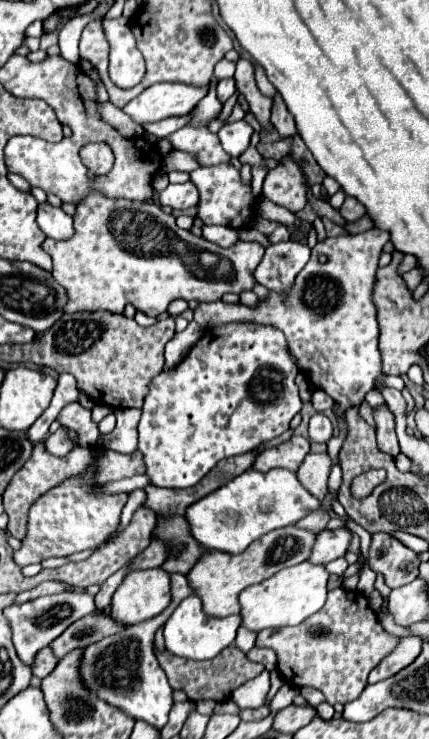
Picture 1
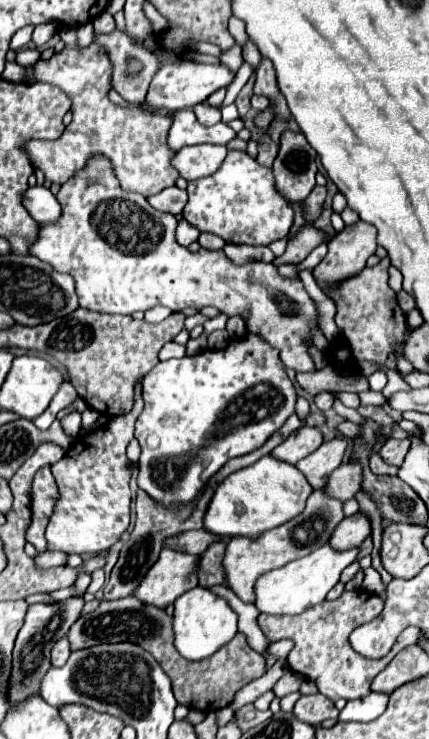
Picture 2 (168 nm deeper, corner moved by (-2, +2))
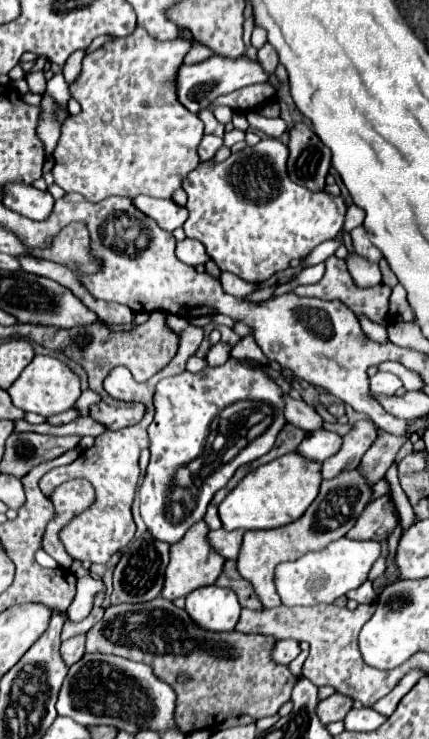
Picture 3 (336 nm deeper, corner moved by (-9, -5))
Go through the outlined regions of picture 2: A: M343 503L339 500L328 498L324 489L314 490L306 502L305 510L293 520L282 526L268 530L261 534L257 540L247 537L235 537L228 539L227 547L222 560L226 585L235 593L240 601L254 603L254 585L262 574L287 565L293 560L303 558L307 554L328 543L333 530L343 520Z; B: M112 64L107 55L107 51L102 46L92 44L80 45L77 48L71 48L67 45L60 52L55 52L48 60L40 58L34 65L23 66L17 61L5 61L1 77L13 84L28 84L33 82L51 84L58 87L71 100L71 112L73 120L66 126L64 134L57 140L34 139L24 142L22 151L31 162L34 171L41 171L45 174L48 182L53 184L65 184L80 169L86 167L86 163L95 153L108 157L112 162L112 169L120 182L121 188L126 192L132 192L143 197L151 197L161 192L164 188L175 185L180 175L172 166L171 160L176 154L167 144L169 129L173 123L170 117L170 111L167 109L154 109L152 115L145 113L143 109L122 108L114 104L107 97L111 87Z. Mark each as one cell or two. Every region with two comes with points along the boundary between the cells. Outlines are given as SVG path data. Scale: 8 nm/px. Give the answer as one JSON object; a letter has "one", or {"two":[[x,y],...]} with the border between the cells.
{"A":"one","B":"one"}

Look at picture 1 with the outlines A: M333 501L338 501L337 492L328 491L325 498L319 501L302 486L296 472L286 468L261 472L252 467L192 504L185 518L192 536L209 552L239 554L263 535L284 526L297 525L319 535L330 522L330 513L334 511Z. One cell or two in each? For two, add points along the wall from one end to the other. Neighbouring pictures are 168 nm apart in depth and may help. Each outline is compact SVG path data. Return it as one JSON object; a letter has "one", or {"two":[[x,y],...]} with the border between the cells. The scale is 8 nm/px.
{"A":{"two":[[320,501],[318,506],[295,524]]}}

